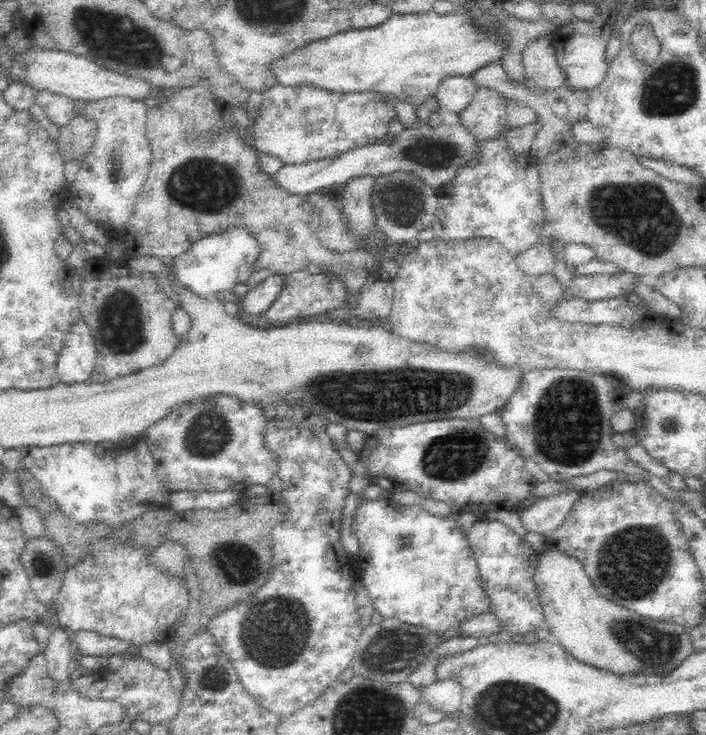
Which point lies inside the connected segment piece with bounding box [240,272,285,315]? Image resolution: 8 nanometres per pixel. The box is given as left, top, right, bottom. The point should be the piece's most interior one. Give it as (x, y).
(258, 300)

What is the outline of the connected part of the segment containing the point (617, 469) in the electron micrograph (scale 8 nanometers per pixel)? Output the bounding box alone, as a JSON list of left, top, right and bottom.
[499,368,653,483]

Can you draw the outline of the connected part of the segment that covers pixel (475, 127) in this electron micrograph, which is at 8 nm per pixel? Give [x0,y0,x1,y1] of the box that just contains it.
[459,86,513,140]

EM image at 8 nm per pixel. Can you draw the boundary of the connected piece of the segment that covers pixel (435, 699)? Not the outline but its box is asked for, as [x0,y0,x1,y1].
[423,676,463,716]

